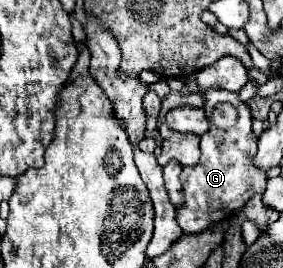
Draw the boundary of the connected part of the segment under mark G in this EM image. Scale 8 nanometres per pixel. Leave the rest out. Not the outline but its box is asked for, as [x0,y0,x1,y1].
[177,89,267,233]

